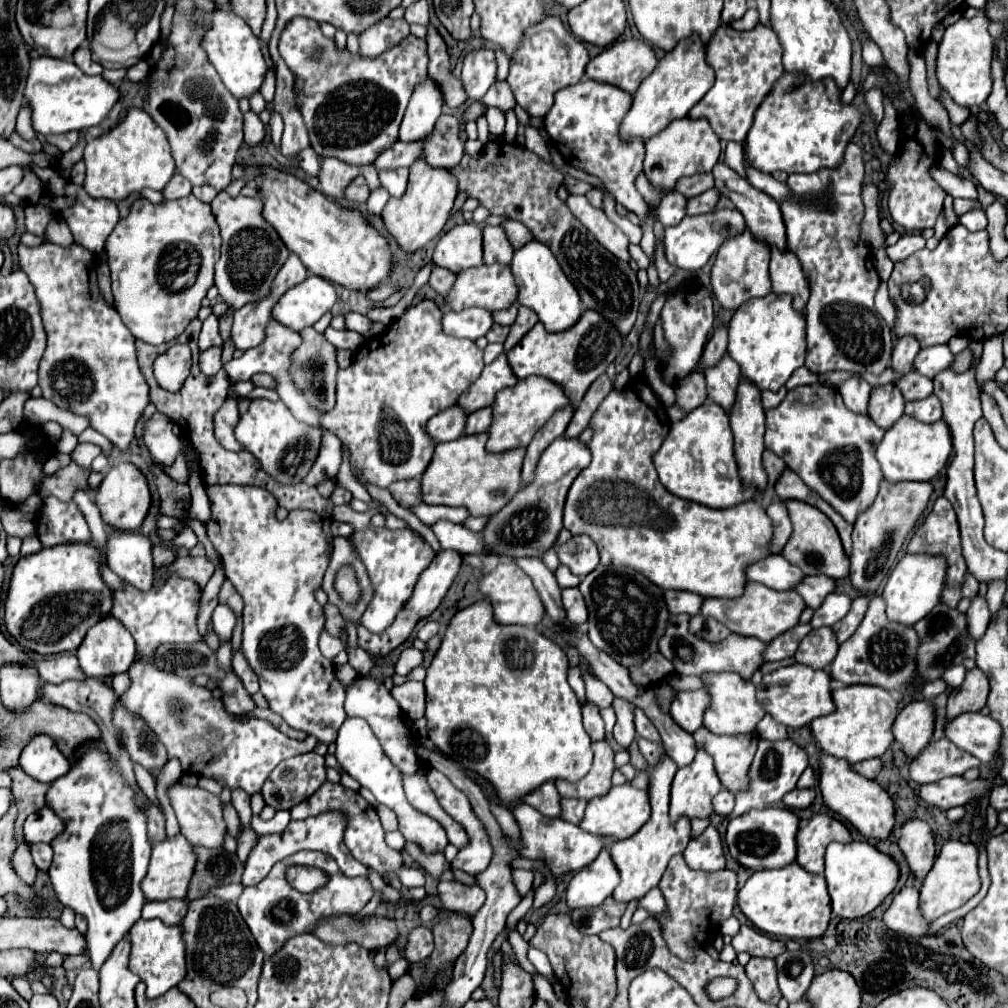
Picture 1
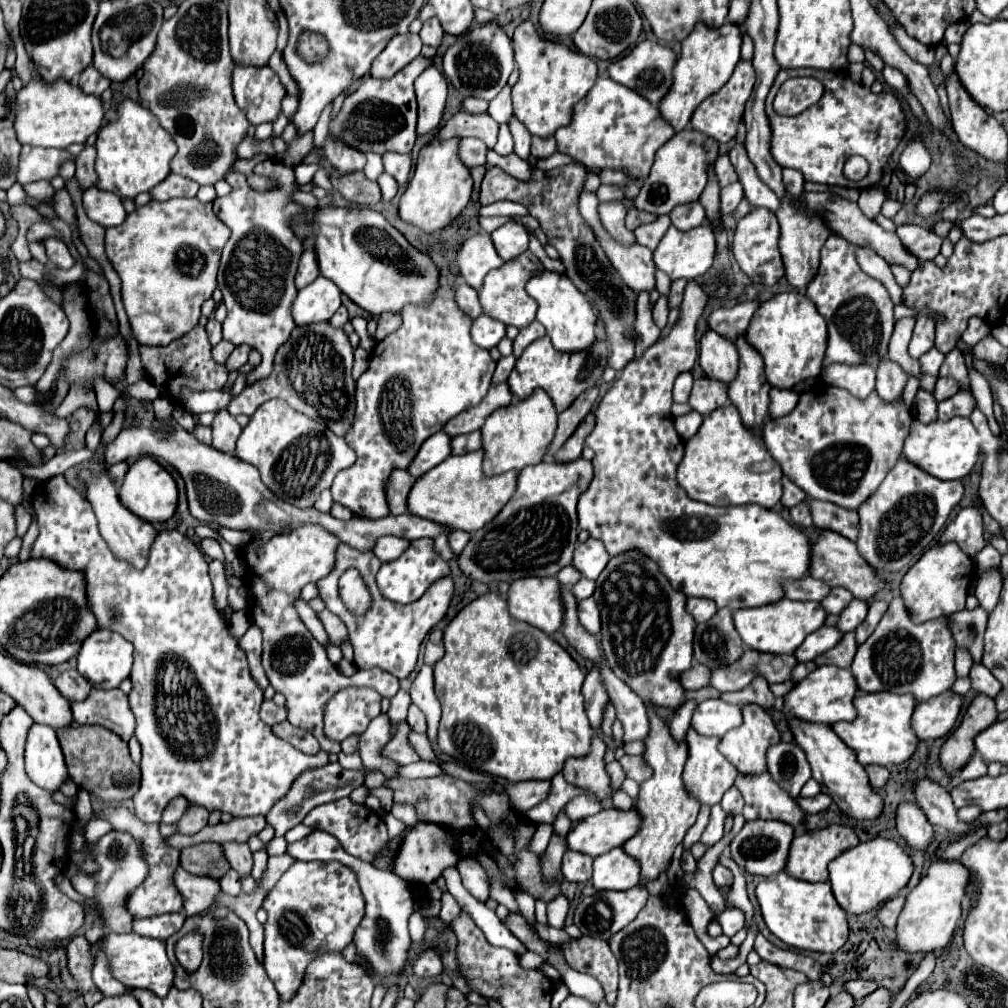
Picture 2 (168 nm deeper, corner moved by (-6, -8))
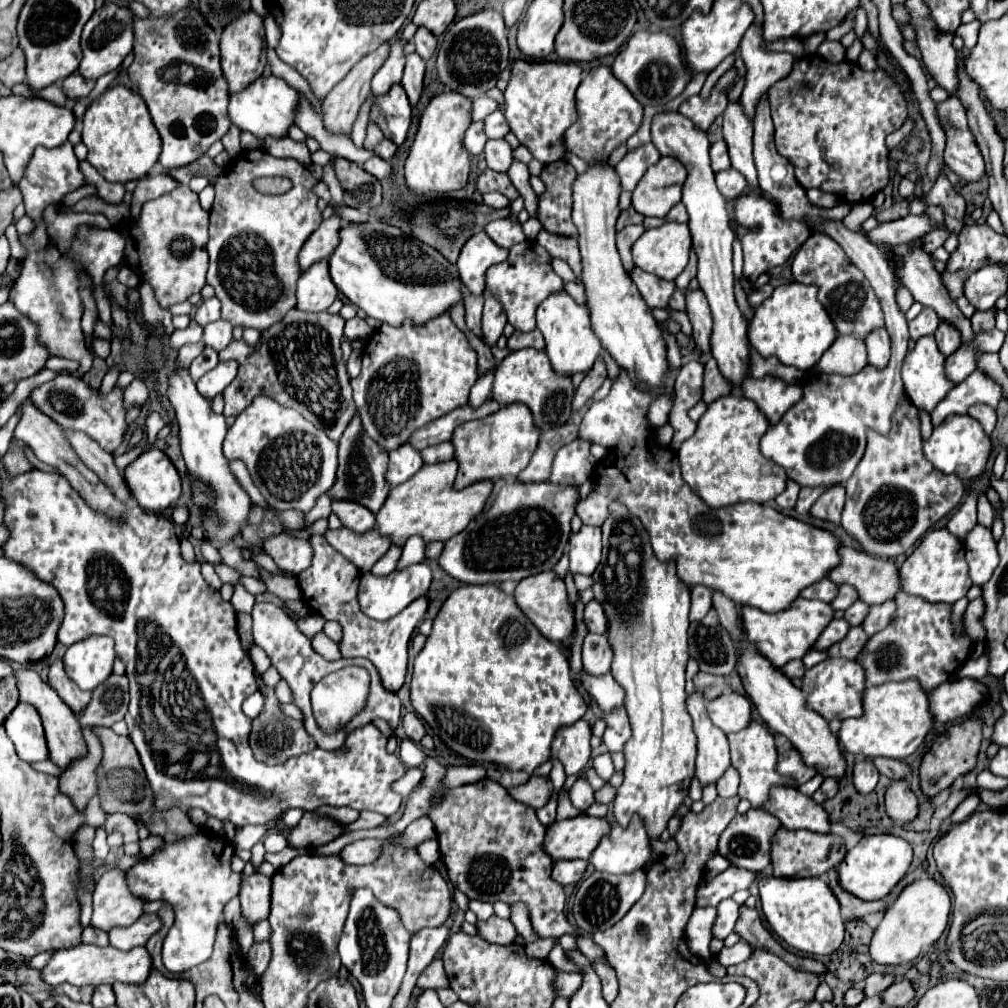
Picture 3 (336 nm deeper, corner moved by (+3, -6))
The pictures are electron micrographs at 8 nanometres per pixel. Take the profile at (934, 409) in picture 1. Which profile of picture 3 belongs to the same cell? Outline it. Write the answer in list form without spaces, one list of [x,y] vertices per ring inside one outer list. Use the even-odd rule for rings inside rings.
[[[974,371],[968,379],[952,387],[948,395],[936,405],[936,409],[930,413],[932,423],[940,425],[948,415],[954,415],[954,413],[964,415],[968,407],[974,403],[984,403],[996,409],[998,401],[1000,401],[1000,389],[996,389],[996,385],[992,385],[992,381],[984,377],[984,373]]]

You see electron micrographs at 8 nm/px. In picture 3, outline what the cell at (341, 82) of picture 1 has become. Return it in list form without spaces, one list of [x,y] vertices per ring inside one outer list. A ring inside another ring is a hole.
[[[392,85],[388,93],[374,95],[368,119],[374,121],[386,139],[402,145],[410,127],[410,101],[402,85]]]

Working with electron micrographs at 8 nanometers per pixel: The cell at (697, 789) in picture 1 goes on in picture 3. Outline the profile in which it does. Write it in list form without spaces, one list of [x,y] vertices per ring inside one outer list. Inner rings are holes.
[[[700,691],[686,699],[686,707],[694,721],[694,733],[698,737],[696,779],[702,787],[706,787],[710,783],[716,783],[730,767],[728,739],[716,725],[712,725],[706,713],[706,699]]]

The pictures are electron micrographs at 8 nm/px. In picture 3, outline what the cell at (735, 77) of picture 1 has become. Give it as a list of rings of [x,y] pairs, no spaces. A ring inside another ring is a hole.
[[[736,67],[728,69],[714,85],[714,89],[710,91],[710,97],[708,99],[702,99],[700,95],[694,95],[690,99],[686,99],[682,105],[680,105],[680,113],[684,117],[688,117],[696,127],[700,127],[702,131],[708,131],[716,117],[720,117],[726,107],[728,107],[728,91],[732,89],[734,81],[738,77],[738,71]]]

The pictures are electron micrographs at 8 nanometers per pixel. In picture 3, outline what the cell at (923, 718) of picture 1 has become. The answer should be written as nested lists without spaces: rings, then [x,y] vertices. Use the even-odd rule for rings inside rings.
[[[974,679],[946,681],[928,693],[930,713],[934,723],[950,723],[958,717],[970,715],[982,703],[986,689]]]

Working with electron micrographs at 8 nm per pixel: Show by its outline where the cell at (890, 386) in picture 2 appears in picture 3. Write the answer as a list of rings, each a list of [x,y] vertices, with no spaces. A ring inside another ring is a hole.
[[[876,329],[876,333],[868,335],[866,349],[868,349],[868,365],[876,369],[886,369],[890,361],[890,337],[886,329]]]

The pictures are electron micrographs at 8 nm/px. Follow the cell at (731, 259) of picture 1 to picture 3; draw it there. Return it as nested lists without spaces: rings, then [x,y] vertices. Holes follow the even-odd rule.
[[[756,193],[738,197],[736,223],[738,227],[746,229],[740,237],[740,243],[744,251],[744,277],[748,281],[754,281],[772,267],[782,265],[810,237],[810,229],[806,229],[806,225],[800,225],[796,221],[784,221],[776,209],[776,203]]]

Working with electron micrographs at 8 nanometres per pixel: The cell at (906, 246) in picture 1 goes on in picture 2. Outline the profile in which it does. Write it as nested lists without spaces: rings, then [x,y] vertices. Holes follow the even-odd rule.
[[[899,225],[895,229],[895,233],[899,235],[899,239],[903,241],[903,245],[919,259],[929,261],[935,259],[941,251],[941,243],[943,239],[939,235],[935,235],[933,231],[919,227],[919,225]]]

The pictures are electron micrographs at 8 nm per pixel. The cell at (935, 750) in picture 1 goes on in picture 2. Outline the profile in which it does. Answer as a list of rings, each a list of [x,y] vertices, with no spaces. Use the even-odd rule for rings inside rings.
[[[975,755],[975,757],[971,757],[971,761],[963,767],[963,771],[959,773],[961,775],[961,779],[977,779],[977,777],[983,777],[983,775],[987,775],[987,765]]]

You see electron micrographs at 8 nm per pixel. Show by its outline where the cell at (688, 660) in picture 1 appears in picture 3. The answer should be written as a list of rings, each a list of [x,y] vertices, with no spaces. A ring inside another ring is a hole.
[[[788,661],[784,667],[780,667],[780,671],[786,675],[786,677],[802,677],[804,675],[804,667],[802,667],[802,661]]]

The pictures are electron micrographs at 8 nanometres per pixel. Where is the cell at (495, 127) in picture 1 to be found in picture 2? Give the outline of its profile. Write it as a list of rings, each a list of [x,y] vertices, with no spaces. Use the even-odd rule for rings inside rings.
[[[501,125],[501,129],[499,129],[499,141],[493,147],[493,151],[499,153],[499,155],[513,153],[513,137],[511,137],[511,131],[509,131],[507,125]]]

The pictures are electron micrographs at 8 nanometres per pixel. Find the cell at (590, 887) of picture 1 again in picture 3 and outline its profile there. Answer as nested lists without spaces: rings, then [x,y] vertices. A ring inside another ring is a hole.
[[[634,817],[628,829],[622,829],[620,825],[614,823],[608,837],[600,841],[600,845],[596,847],[588,861],[596,871],[624,875],[642,869],[648,859],[650,859],[648,835],[642,821]]]

